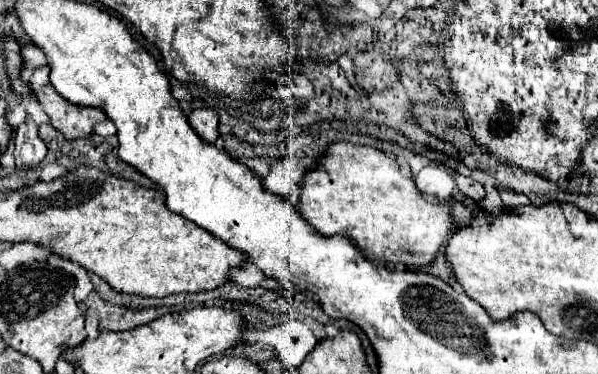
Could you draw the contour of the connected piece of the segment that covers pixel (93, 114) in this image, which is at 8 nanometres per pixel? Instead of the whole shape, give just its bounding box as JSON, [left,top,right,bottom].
[30,66,106,140]

